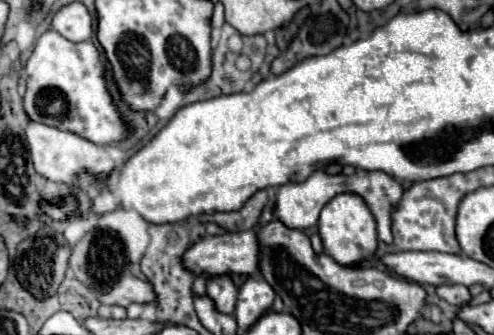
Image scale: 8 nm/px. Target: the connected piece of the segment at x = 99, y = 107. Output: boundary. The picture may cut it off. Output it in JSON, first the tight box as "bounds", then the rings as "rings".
{"bounds":[24,30,126,146],"rings":[[[54,30],[44,32],[26,64],[28,86],[24,110],[34,122],[60,130],[70,130],[94,144],[106,146],[126,136],[126,124],[120,120],[116,106],[106,90],[104,66],[92,42],[70,42]]]}

